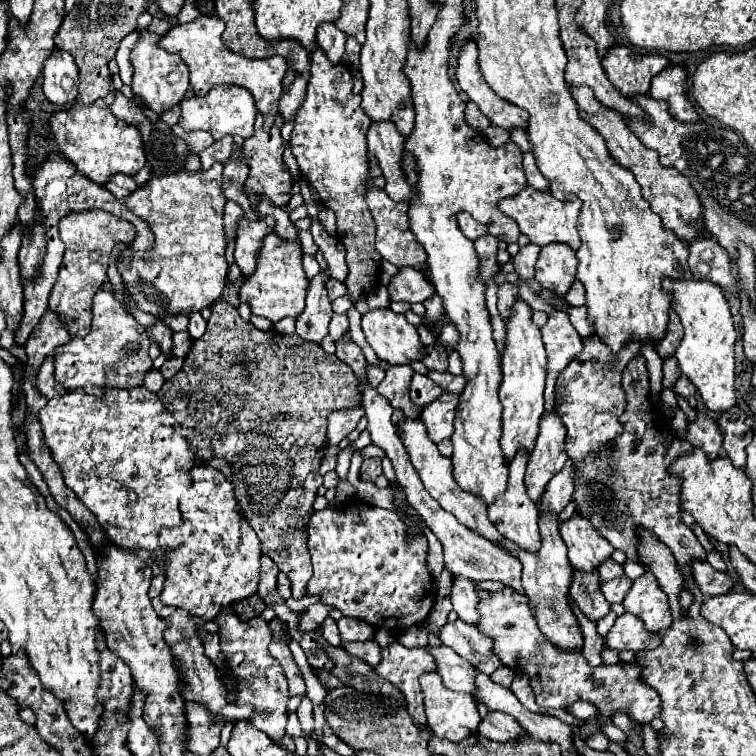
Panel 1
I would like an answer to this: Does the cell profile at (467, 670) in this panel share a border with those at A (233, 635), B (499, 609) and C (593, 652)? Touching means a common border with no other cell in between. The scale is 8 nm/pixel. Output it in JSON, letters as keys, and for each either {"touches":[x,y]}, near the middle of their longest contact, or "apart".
{"A":"apart","B":"apart","C":"apart"}

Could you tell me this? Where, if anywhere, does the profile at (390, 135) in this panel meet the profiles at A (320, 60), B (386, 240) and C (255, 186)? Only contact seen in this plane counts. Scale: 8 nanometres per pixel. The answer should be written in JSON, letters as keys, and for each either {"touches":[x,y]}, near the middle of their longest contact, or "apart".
{"A":{"touches":[366,138]},"B":{"touches":[392,198]},"C":"apart"}

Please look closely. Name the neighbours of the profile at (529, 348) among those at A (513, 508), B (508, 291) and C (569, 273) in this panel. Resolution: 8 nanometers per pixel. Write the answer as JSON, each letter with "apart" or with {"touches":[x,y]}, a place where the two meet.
{"A":{"touches":[516,454]},"B":{"touches":[511,309]},"C":"apart"}

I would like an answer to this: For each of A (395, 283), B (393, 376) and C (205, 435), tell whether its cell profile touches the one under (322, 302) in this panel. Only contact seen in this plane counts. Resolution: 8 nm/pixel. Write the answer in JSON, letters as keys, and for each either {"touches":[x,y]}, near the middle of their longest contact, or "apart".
{"A":"apart","B":"apart","C":{"touches":[305,339]}}

